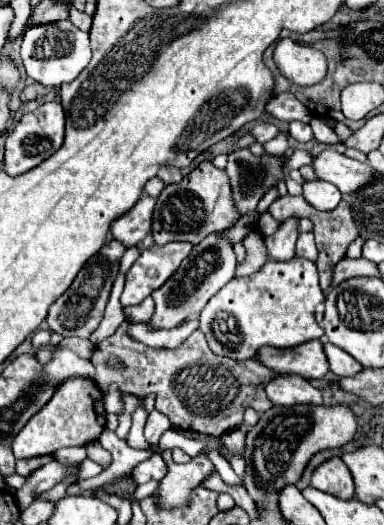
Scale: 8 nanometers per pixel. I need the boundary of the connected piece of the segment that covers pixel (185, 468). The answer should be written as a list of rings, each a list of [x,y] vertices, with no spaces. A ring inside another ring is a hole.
[[[162,453],[162,457],[168,463],[168,473],[158,487],[160,507],[164,509],[184,507],[188,503],[190,491],[198,487],[204,481],[204,477],[208,477],[214,471],[214,465],[206,453],[198,453],[184,465],[176,465],[172,461],[172,455],[168,453]]]

